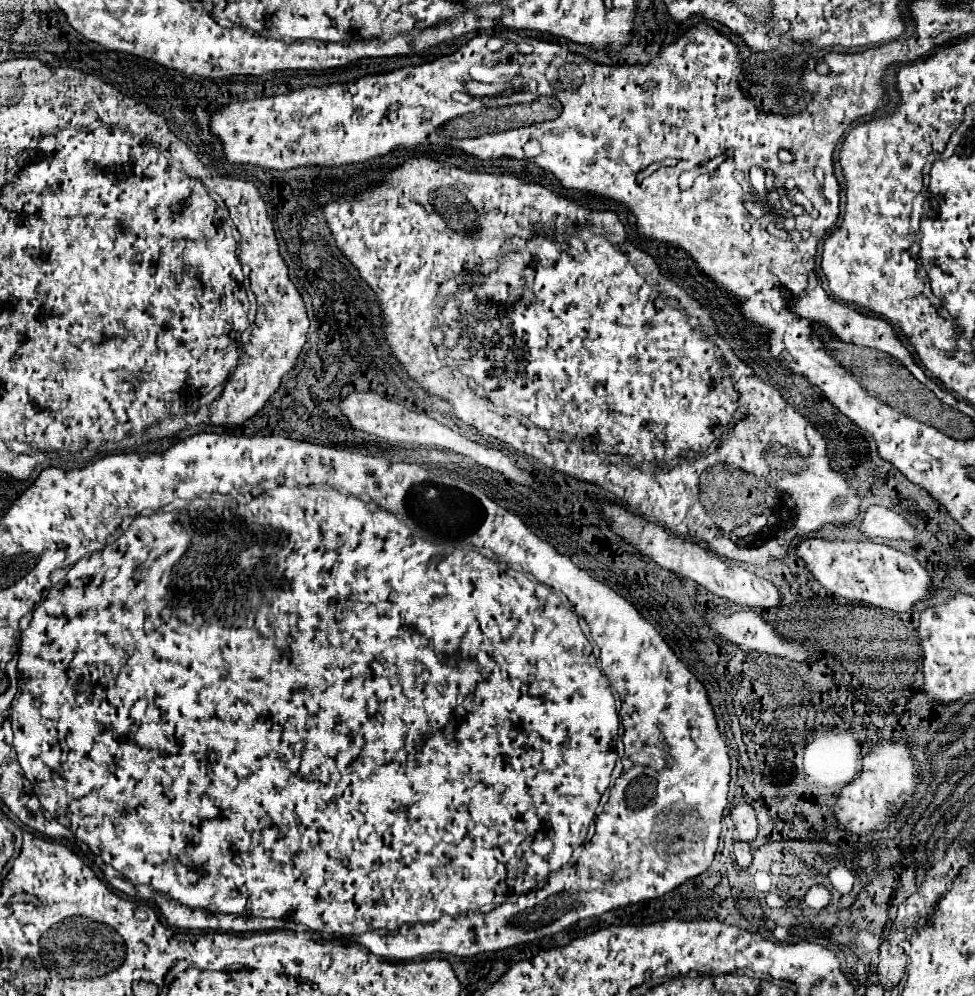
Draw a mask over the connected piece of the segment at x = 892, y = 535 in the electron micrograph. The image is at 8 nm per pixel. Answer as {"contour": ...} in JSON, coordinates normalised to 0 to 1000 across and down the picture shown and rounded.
{"contour":[[[893,507],[885,523],[881,527],[881,533],[893,541],[904,539],[904,541],[936,541],[936,529],[918,513],[904,509],[904,507]]]}

